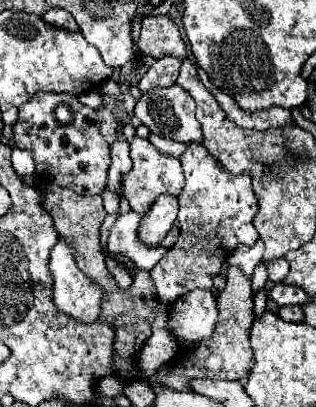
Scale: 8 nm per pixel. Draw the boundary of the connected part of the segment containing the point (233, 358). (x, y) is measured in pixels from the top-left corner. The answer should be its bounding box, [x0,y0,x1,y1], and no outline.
[150,266,256,391]

